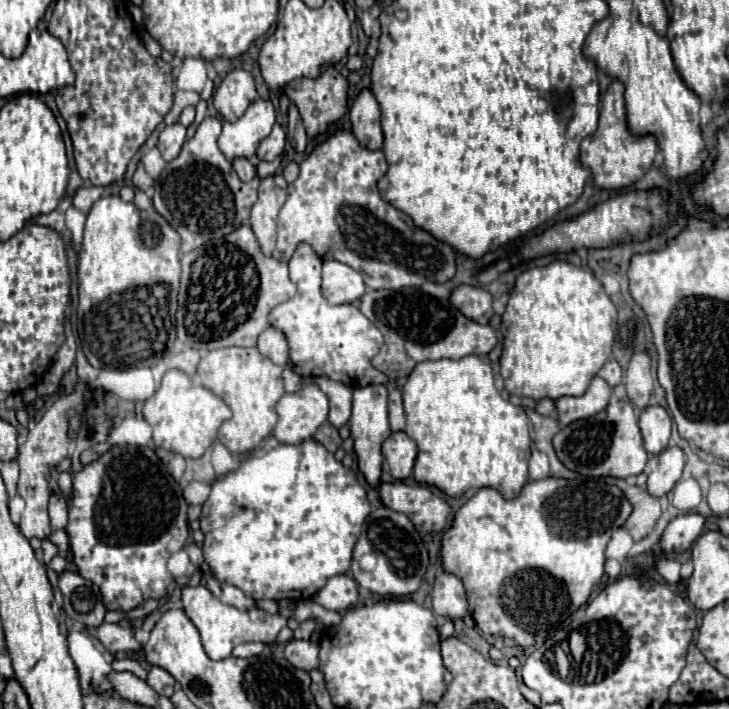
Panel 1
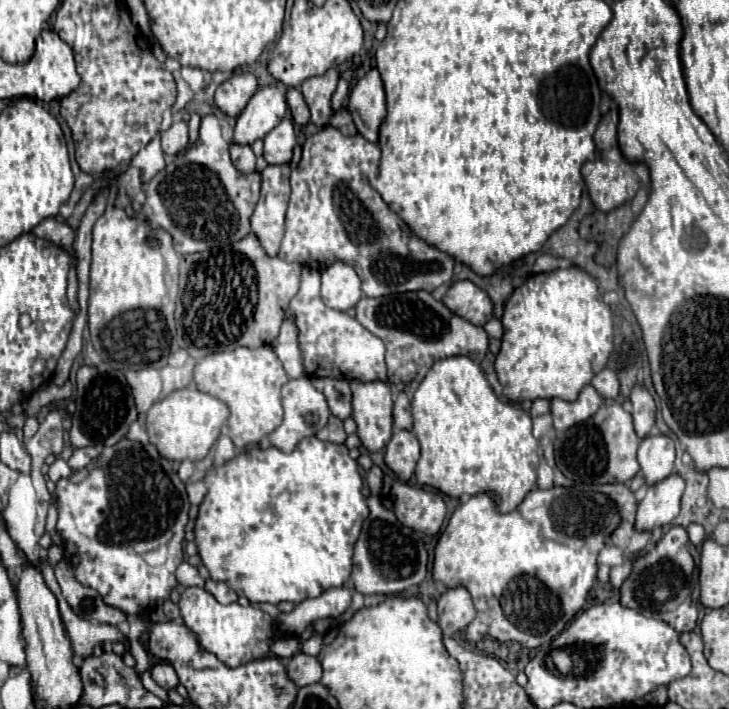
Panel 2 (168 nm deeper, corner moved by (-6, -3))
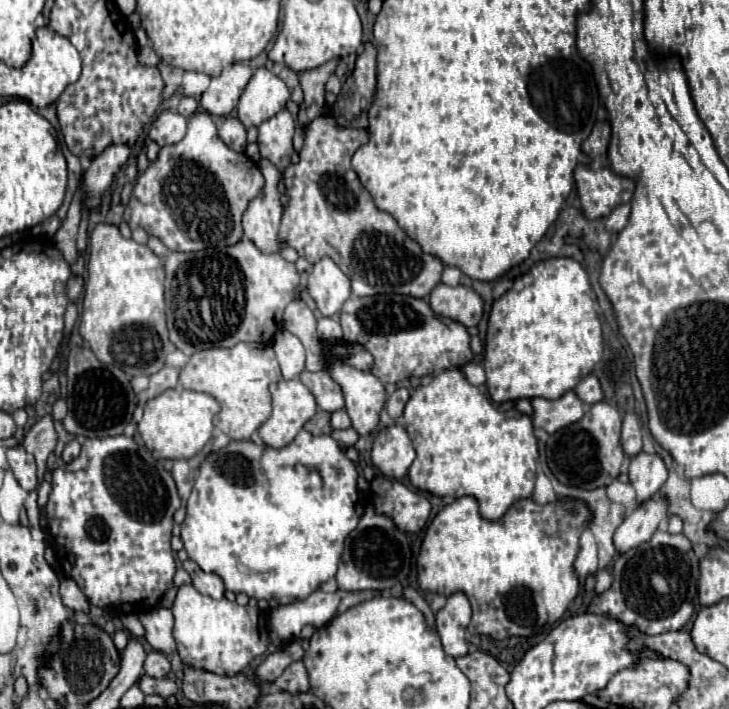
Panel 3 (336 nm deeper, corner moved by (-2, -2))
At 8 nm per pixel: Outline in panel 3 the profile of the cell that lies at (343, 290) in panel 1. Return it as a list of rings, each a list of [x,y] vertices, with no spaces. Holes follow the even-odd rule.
[[[322,257],[310,273],[308,293],[316,301],[316,307],[322,315],[334,315],[342,309],[344,301],[352,293],[350,279],[330,257]]]

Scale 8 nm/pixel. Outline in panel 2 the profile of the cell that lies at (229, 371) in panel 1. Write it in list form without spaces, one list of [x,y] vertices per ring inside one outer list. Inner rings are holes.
[[[270,346],[262,348],[236,348],[230,352],[214,352],[202,358],[194,368],[194,386],[206,392],[230,408],[230,418],[226,422],[228,436],[236,448],[248,444],[258,444],[282,422],[282,402],[280,388],[286,384],[288,374],[282,362]]]

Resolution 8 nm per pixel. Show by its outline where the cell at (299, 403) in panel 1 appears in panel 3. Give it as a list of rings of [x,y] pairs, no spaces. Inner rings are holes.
[[[282,379],[270,387],[272,415],[258,429],[268,447],[286,447],[294,441],[298,431],[316,415],[316,399],[300,379]]]

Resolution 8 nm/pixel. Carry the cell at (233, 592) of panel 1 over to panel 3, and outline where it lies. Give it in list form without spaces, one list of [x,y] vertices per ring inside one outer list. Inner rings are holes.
[[[202,569],[190,573],[192,575],[192,583],[194,587],[204,593],[204,595],[210,595],[212,599],[222,599],[224,595],[224,585],[222,585],[222,579],[214,573],[204,573]]]

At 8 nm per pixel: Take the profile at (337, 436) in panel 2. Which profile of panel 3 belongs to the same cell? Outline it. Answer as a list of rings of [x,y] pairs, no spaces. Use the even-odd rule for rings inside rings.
[[[318,411],[304,427],[306,431],[310,431],[312,435],[330,435],[332,433],[332,425],[330,425],[330,413],[326,411]]]

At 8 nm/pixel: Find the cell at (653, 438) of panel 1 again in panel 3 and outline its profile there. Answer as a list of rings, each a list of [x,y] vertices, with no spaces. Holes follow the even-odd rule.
[[[644,453],[630,457],[630,485],[636,489],[638,503],[644,503],[652,495],[660,491],[664,481],[668,479],[668,469],[664,459],[656,453]]]

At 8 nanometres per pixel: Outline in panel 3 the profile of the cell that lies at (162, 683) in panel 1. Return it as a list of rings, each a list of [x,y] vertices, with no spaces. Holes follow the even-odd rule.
[[[150,651],[144,661],[144,673],[154,679],[166,679],[166,675],[170,673],[170,661],[166,659],[164,653]]]

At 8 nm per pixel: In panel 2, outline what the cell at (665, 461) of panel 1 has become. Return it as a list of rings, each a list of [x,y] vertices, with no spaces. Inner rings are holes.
[[[678,474],[668,476],[662,484],[648,486],[644,500],[638,504],[636,530],[648,532],[670,524],[680,512],[680,498],[684,492],[684,480]]]

